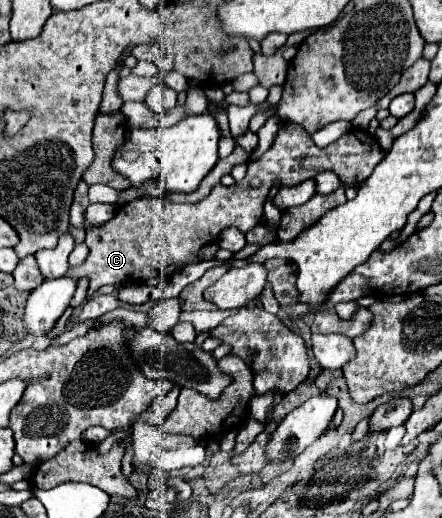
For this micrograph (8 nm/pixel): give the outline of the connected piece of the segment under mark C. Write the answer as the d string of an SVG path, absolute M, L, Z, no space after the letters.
M283 122L273 146L259 160L247 162L247 174L241 182L233 186L217 184L211 194L197 204L173 204L165 198L135 198L127 202L113 220L103 226L87 228L85 242L91 250L89 258L67 274L75 278L87 276L91 280L87 296L105 284L141 282L151 276L169 278L177 266L189 264L201 246L215 244L223 228L235 226L245 234L253 226L262 224L263 202L275 182L279 186L295 186L321 172L335 172L343 184L359 186L383 160L383 150L369 132L357 128L349 132L351 134L343 134L337 142L321 150L303 128Z

